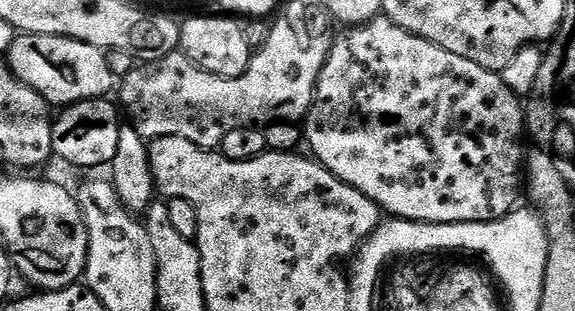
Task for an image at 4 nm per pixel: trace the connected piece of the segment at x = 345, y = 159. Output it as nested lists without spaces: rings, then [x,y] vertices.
[[[375,18],[369,24],[350,26],[345,31],[343,36],[341,33],[337,37],[330,57],[326,60],[322,77],[318,80],[314,104],[304,120],[304,140],[307,145],[310,143],[309,151],[313,159],[323,164],[331,174],[348,186],[360,190],[360,194],[367,196],[390,218],[429,224],[448,222],[491,224],[494,220],[502,220],[515,211],[519,203],[518,191],[521,188],[523,191],[524,188],[524,165],[528,160],[528,125],[523,101],[505,84],[503,77],[497,72],[488,71],[476,62],[468,62],[468,58],[460,58],[460,54],[452,54],[424,38],[413,36],[408,30],[396,26],[385,18]]]

